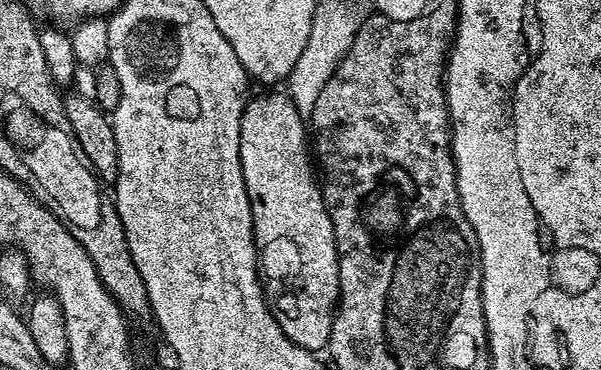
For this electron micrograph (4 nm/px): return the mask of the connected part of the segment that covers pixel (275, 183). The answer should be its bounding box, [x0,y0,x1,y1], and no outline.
[240,92,340,351]

